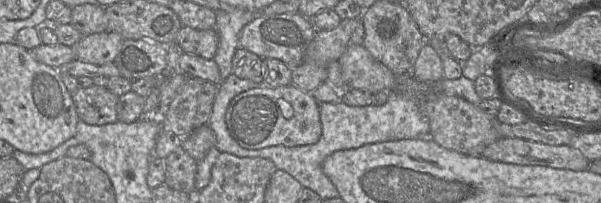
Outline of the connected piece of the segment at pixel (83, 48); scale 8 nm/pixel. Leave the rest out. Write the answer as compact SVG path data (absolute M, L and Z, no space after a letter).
M106 30L83 36L73 49L76 59L103 65L114 62L123 40L120 34Z

